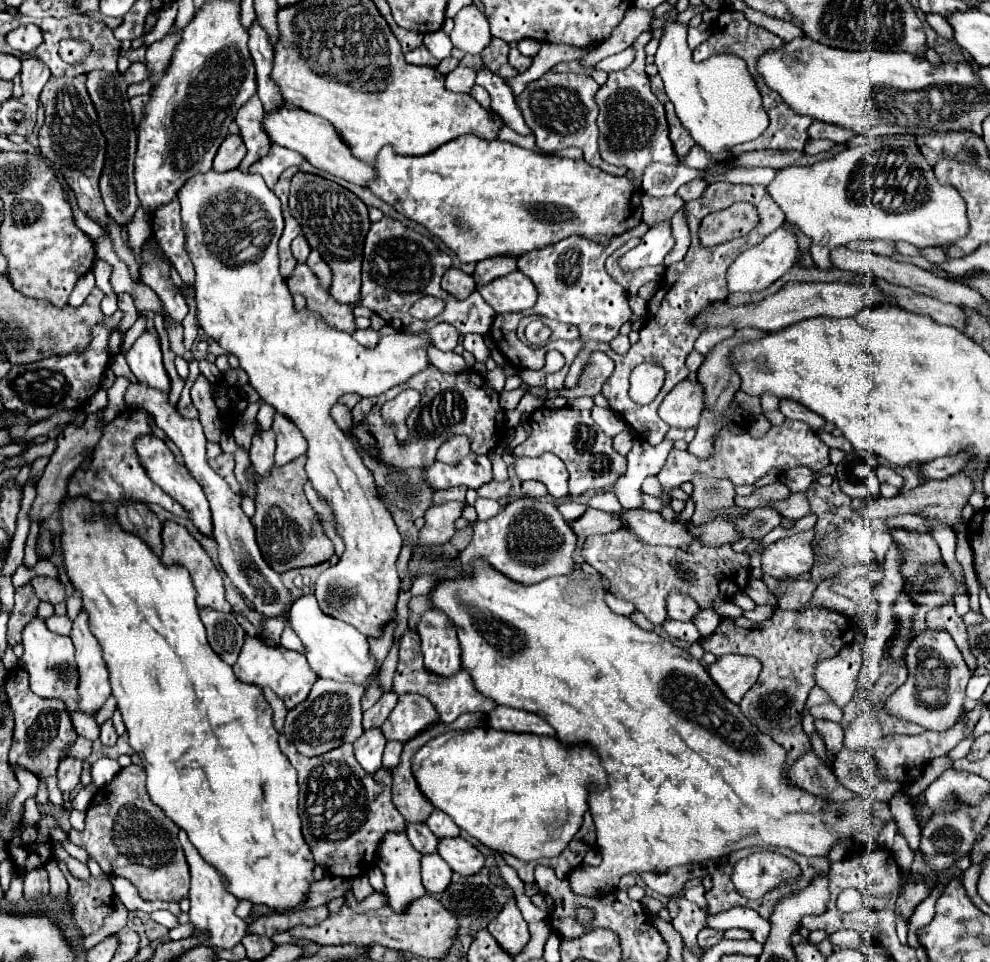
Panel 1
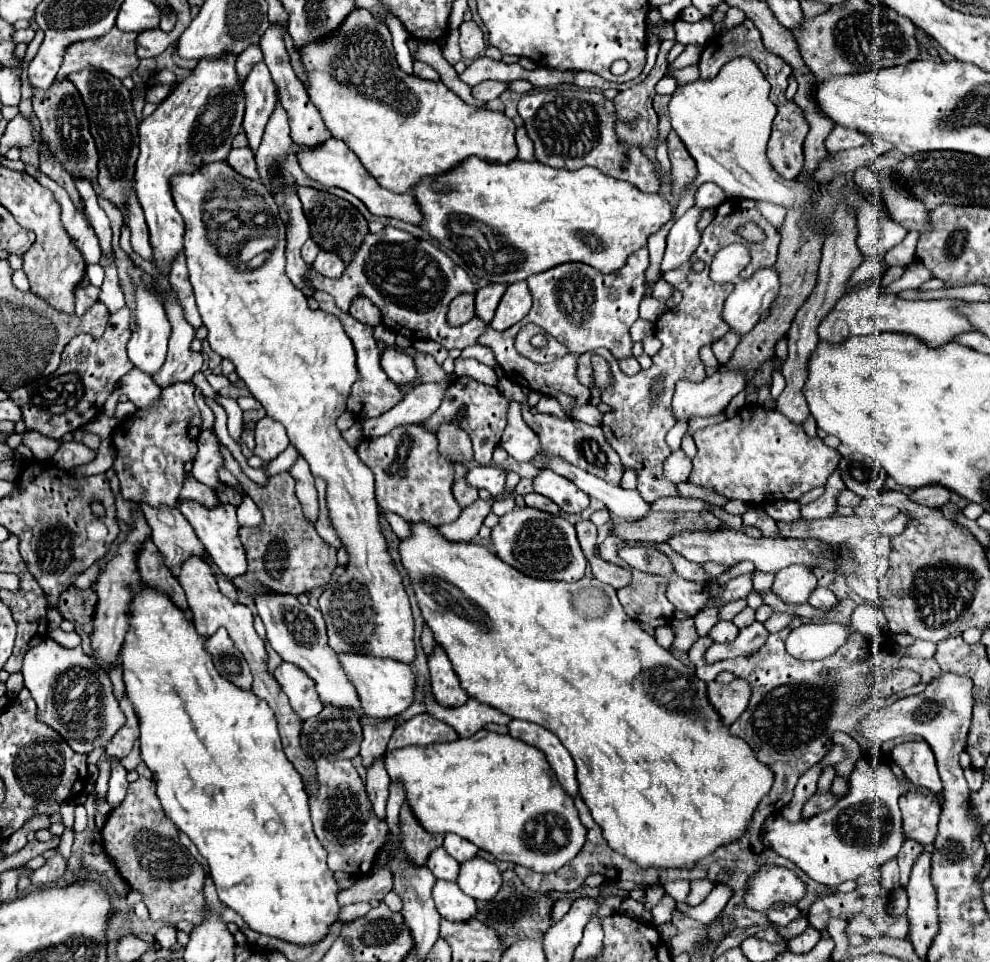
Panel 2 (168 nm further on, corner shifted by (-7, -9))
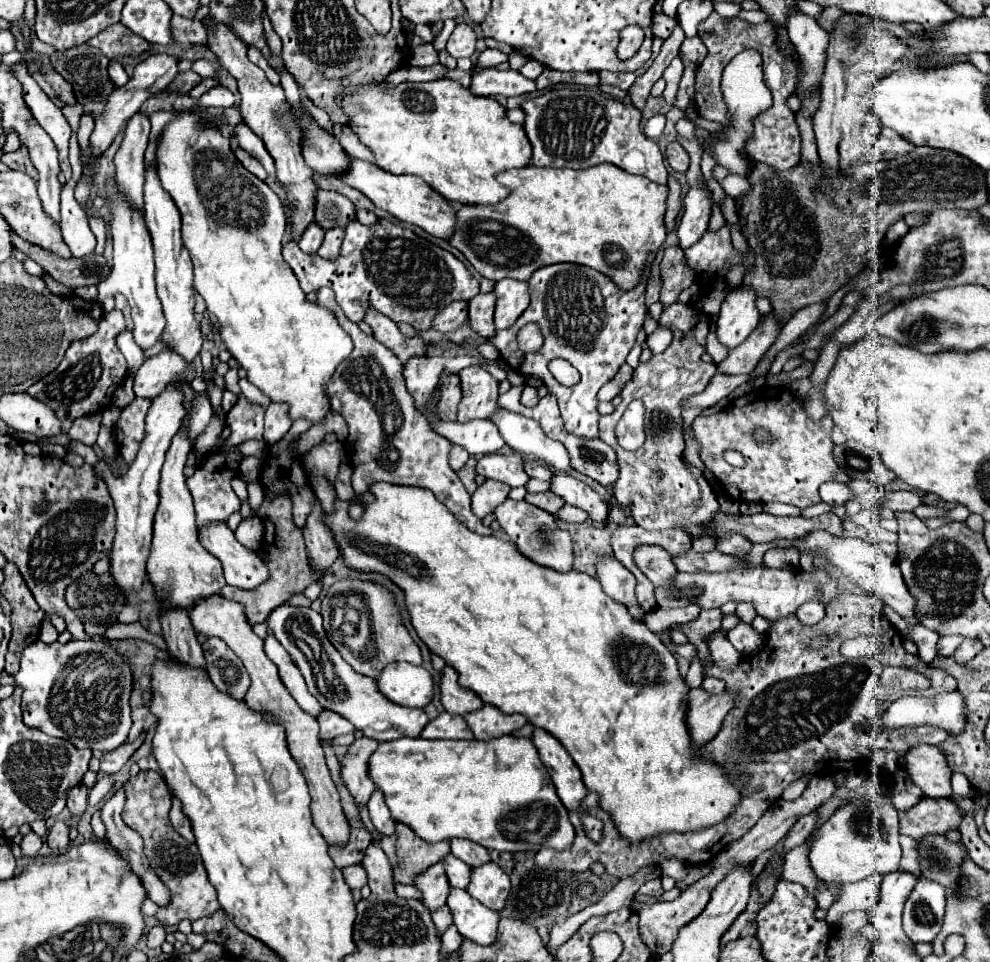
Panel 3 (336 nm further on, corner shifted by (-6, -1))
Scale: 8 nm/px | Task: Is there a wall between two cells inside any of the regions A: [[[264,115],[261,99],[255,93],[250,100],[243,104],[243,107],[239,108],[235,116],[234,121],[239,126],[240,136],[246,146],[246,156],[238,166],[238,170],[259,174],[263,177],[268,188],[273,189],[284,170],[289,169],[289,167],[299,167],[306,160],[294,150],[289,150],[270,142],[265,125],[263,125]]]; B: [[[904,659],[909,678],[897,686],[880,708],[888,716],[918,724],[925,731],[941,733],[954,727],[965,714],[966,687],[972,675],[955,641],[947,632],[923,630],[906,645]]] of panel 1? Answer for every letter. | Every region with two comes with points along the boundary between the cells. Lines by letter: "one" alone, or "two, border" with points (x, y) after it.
A: two, border (271, 143), (267, 152), (251, 163), (247, 168), (248, 170)
B: one

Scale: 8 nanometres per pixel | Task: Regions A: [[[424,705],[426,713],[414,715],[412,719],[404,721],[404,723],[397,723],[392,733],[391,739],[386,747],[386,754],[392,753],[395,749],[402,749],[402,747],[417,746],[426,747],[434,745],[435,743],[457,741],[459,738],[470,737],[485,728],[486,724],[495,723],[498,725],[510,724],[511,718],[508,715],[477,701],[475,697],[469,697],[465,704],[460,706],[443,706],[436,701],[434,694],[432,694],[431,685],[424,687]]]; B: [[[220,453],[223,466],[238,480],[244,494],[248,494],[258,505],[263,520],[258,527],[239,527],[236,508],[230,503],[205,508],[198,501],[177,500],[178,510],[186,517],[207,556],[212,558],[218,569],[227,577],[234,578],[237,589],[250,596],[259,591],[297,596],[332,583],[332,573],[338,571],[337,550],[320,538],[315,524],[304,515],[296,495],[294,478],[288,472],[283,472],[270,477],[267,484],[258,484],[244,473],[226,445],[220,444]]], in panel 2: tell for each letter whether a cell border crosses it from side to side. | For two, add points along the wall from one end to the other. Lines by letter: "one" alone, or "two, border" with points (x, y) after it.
A: two, border (426, 712), (446, 722), (459, 737)
B: two, border (239, 527), (238, 536), (244, 550), (247, 571), (243, 575), (238, 575), (234, 578)

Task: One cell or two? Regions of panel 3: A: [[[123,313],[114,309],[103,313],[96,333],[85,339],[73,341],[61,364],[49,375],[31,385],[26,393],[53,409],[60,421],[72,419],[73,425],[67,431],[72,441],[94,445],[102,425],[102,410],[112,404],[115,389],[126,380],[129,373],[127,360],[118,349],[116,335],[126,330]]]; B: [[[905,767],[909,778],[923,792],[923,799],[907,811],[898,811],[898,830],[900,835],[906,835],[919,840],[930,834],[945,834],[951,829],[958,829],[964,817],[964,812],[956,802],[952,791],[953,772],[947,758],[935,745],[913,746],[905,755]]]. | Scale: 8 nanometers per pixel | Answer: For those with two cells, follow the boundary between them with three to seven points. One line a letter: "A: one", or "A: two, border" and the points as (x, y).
A: two, border (101, 411), (85, 414), (73, 420)
B: two, border (924, 798), (940, 799), (955, 800)

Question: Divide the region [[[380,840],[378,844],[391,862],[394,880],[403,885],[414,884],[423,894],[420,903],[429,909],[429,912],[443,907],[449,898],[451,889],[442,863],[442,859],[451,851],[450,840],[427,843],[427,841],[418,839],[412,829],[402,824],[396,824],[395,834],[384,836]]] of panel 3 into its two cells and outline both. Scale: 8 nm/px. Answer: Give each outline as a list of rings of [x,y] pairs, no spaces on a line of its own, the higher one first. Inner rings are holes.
[[[396,824],[395,834],[380,840],[378,844],[391,862],[394,880],[403,885],[413,885],[421,873],[442,862],[451,851],[450,840],[427,843],[402,824]]]
[[[442,862],[428,867],[424,873],[417,877],[414,885],[422,892],[423,897],[420,903],[429,909],[429,912],[443,907],[449,898],[451,885]]]

